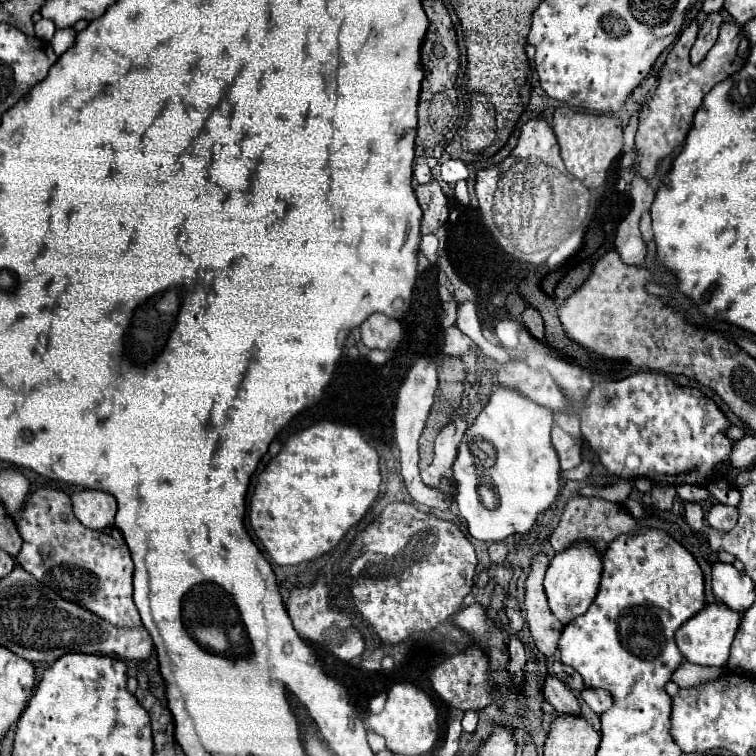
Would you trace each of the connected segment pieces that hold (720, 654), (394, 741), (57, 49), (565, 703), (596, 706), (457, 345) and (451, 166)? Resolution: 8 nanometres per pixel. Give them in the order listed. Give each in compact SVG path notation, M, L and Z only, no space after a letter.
M708 603L700 613L690 617L676 631L676 645L680 647L686 661L702 667L724 667L730 657L730 645L740 625L740 613L732 611L724 603Z
M394 683L388 689L388 699L378 715L366 719L366 727L386 739L386 747L396 755L422 755L428 753L438 739L436 707L428 693L412 683Z
M62 29L62 31L56 31L54 37L50 39L50 45L54 49L54 53L60 57L64 51L68 51L68 47L74 45L74 39L76 39L76 33L74 29Z
M548 675L546 681L542 683L542 697L548 701L556 713L568 713L568 715L580 715L578 699L574 693L554 675Z
M584 689L582 699L598 715L612 707L612 697L610 697L610 693L606 689Z
M448 327L442 332L441 350L446 355L458 355L462 357L470 349L470 337L464 335L458 327Z
M448 159L446 163L442 163L442 179L446 183L454 185L458 181L468 181L468 177L470 177L470 171L460 159Z

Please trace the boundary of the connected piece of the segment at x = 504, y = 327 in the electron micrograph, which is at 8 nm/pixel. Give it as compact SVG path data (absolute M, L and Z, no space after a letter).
M504 319L504 321L500 321L496 325L496 337L500 339L500 343L504 347L518 347L518 343L520 343L518 333L520 333L518 325L514 321L510 321L510 319Z

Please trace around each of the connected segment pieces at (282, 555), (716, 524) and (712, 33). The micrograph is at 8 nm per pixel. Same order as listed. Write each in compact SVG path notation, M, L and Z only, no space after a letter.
M319 421L308 429L302 429L294 435L290 435L286 439L286 443L282 445L280 453L276 457L270 459L270 463L266 465L266 469L260 473L258 477L258 485L250 497L250 511L248 511L248 519L250 519L250 525L253 533L258 537L258 541L266 547L266 551L270 553L270 557L274 559L274 563L278 565L298 565L303 562L309 562L315 558L328 553L330 549L334 549L338 545L338 541L346 535L346 531L350 527L354 527L364 515L366 511L370 509L370 505L376 501L378 497L378 487L380 487L380 467L378 467L378 453L374 447L370 447L366 441L364 441L364 435L358 427L352 427L352 425L342 425L342 423L334 423L334 421Z
M716 503L716 505L712 505L712 509L708 511L708 525L714 527L714 529L730 531L730 529L734 529L736 521L738 521L738 509L736 509L736 507Z
M720 11L710 13L706 17L706 21L702 23L700 33L698 33L698 39L696 39L696 43L694 43L692 51L690 51L690 59L692 59L694 65L698 65L706 57L706 53L712 49L712 45L716 43L720 25L722 25L722 13Z

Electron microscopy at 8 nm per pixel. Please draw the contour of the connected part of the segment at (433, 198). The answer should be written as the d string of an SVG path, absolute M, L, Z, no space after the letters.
M432 179L426 185L416 185L416 199L422 209L422 225L420 225L422 233L434 233L448 221L450 201L444 195L438 181Z

